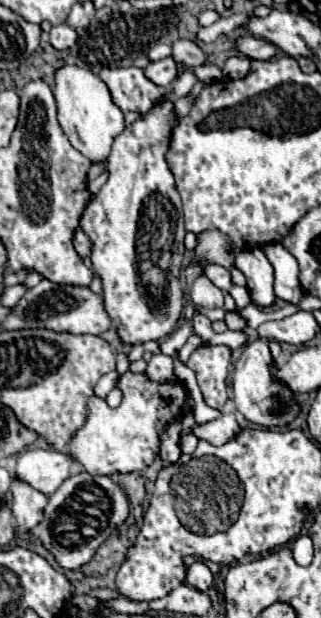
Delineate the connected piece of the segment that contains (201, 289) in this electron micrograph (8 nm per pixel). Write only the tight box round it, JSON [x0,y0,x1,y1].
[192,276,224,308]

